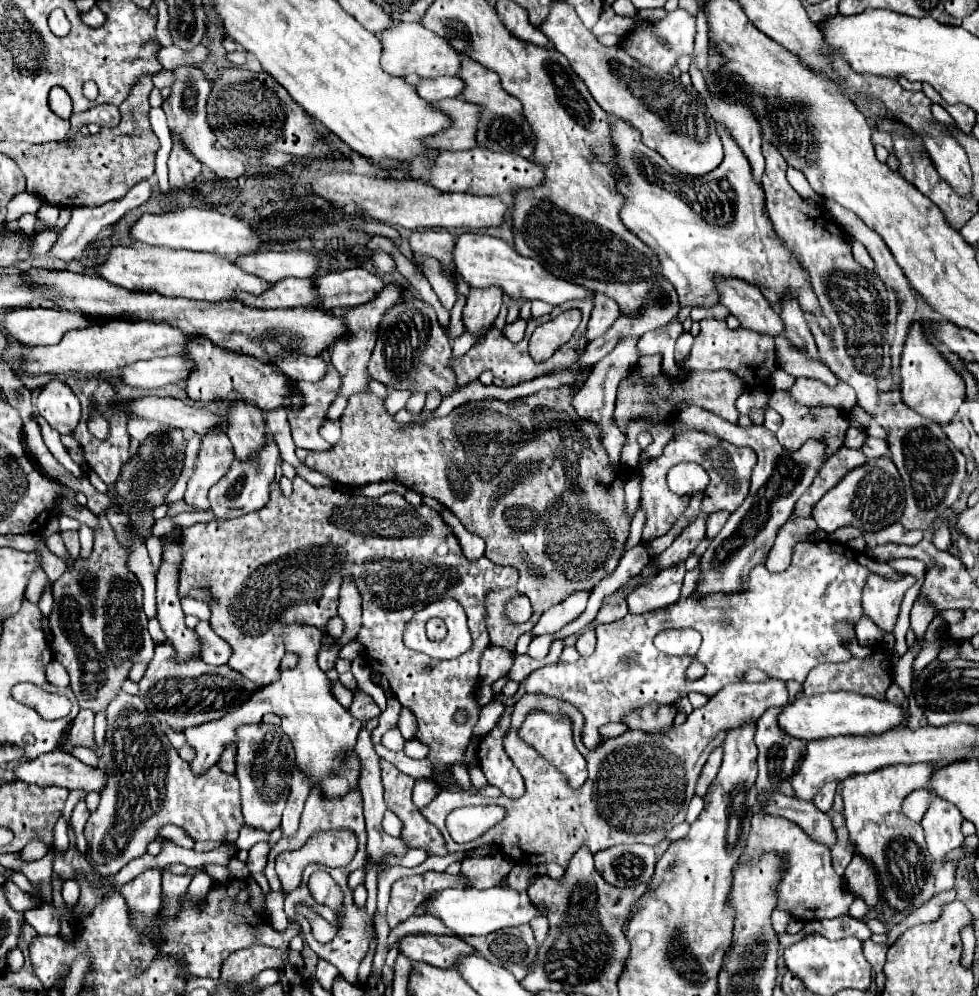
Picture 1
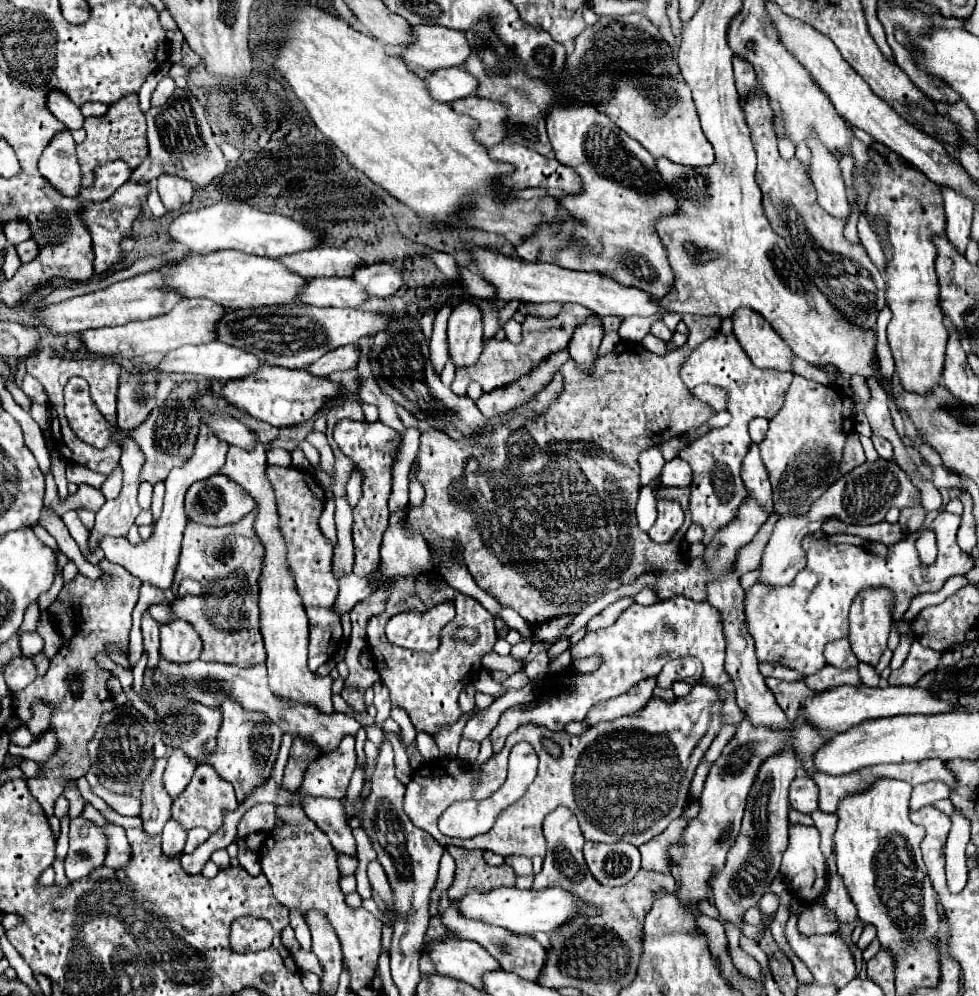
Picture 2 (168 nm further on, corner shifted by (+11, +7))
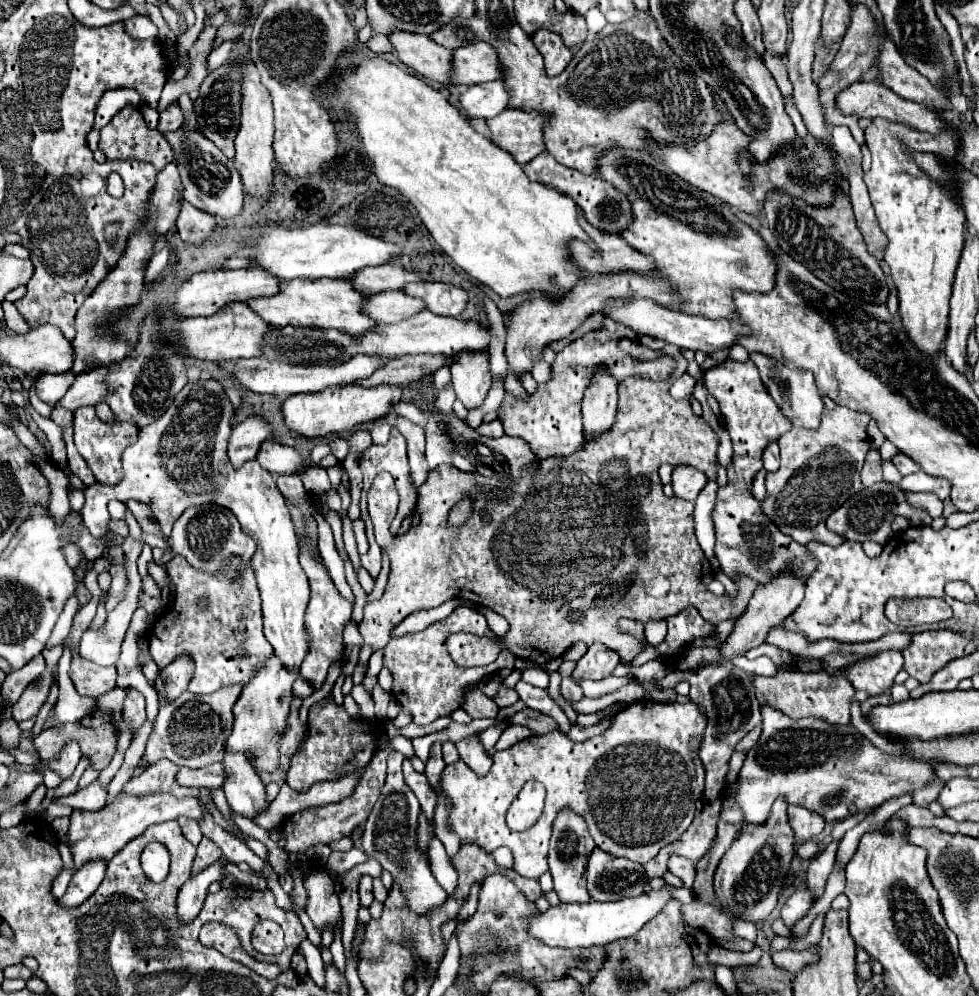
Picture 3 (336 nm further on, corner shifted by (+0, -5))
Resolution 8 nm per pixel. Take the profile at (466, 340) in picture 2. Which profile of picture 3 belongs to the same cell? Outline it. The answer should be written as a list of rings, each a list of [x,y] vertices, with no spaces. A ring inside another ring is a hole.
[[[460,352],[458,364],[454,364],[450,370],[456,398],[466,406],[466,410],[480,408],[492,386],[488,354],[478,352],[478,356],[462,356]]]

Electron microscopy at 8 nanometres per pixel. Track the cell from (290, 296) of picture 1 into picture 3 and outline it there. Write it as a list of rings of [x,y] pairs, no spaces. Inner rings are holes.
[[[382,292],[380,296],[370,296],[370,316],[382,320],[382,324],[406,320],[422,310],[426,310],[426,302],[404,292]]]

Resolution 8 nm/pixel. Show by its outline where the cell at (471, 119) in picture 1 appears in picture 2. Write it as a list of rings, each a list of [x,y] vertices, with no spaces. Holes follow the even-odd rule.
[[[475,96],[459,98],[451,104],[459,114],[469,114],[479,122],[479,126],[473,130],[473,138],[481,146],[495,146],[495,142],[505,140],[505,120],[507,120],[507,108],[503,108],[499,102],[483,100]]]

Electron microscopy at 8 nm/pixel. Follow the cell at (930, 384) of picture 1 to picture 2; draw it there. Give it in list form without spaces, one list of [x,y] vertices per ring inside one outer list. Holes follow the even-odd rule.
[[[873,142],[869,148],[875,164],[873,192],[869,196],[869,216],[881,216],[889,228],[889,242],[893,254],[887,264],[887,306],[891,308],[891,322],[887,326],[887,338],[895,360],[895,376],[903,390],[927,394],[931,392],[945,366],[947,326],[939,308],[939,286],[935,276],[935,246],[931,236],[945,232],[945,212],[939,186],[925,174],[907,164],[899,154],[887,146]]]

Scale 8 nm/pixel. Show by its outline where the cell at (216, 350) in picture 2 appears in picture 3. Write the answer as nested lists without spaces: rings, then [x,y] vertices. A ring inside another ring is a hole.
[[[358,354],[346,360],[344,364],[338,366],[292,366],[282,360],[266,360],[266,358],[250,358],[250,360],[238,360],[234,366],[234,376],[242,382],[246,390],[258,392],[258,394],[274,394],[280,398],[288,398],[292,394],[302,394],[302,392],[322,392],[330,386],[348,386],[356,384],[358,380],[370,378],[378,368],[386,366],[390,358],[378,356],[378,354]]]

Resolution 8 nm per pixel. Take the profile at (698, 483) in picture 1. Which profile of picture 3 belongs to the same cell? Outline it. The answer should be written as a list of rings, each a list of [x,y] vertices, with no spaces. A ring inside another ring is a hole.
[[[676,466],[672,472],[672,486],[674,486],[674,494],[678,498],[684,500],[696,500],[700,490],[706,486],[708,476],[692,466]]]

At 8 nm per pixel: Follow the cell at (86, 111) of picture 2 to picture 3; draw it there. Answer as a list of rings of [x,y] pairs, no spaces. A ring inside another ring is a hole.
[[[114,88],[114,90],[108,90],[98,106],[96,106],[96,120],[94,120],[94,128],[96,130],[102,130],[116,114],[118,110],[122,110],[126,104],[132,104],[134,108],[141,106],[141,97],[132,88]]]

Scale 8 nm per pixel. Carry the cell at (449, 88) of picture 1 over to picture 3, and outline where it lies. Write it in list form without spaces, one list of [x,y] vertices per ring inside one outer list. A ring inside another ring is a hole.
[[[494,80],[486,84],[476,84],[474,88],[464,88],[460,94],[462,110],[472,118],[494,118],[504,112],[510,104],[510,94],[504,82]]]

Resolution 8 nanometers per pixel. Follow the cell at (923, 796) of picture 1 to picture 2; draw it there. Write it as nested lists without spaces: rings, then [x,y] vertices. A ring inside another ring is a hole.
[[[927,782],[927,784],[919,784],[913,788],[913,794],[911,794],[911,802],[909,802],[909,808],[911,812],[927,806],[927,804],[933,804],[937,800],[943,800],[943,798],[949,798],[949,792],[945,788],[945,784],[939,784],[939,782]]]

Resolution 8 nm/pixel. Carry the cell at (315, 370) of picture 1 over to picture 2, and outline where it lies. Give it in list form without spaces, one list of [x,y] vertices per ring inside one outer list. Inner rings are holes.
[[[343,346],[327,352],[315,364],[305,366],[305,370],[311,372],[313,376],[329,376],[331,372],[355,368],[357,360],[359,360],[359,350],[355,346]]]

